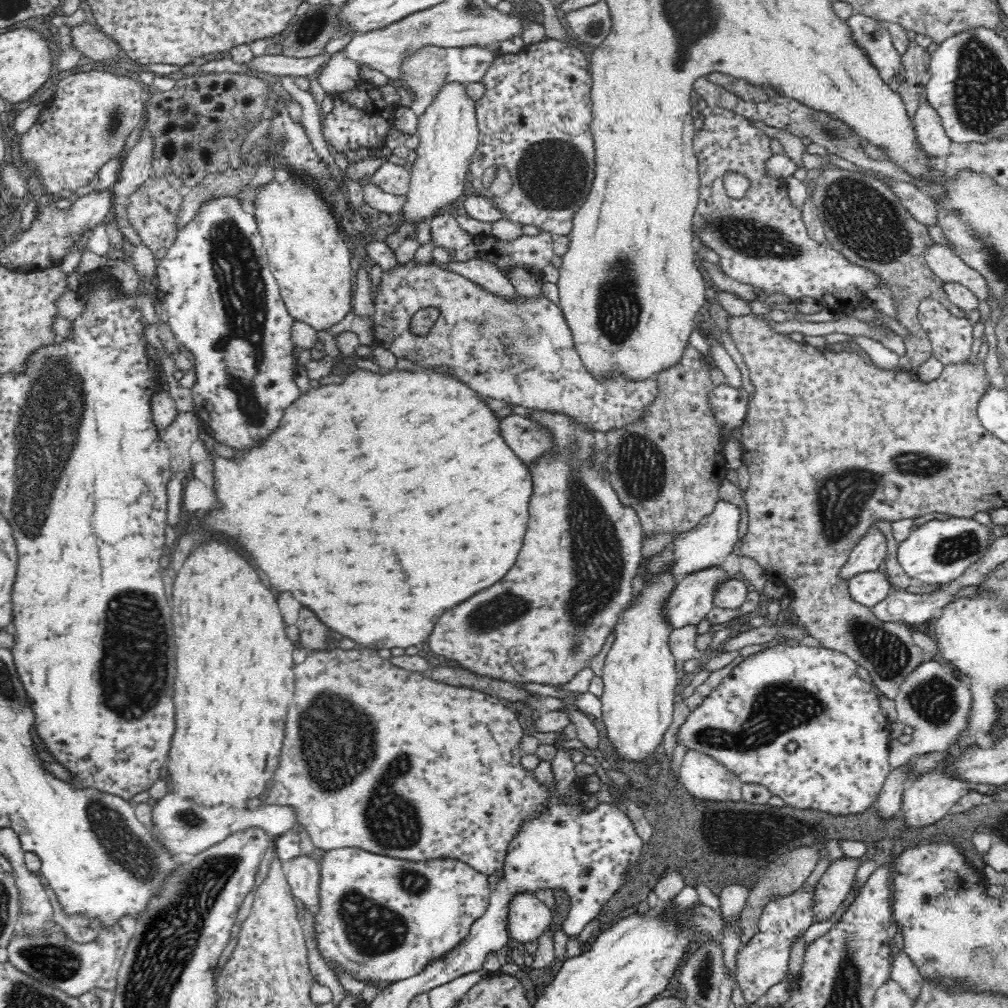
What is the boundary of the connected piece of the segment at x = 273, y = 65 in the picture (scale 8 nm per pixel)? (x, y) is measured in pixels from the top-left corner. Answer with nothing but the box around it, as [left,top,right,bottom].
[248,53,329,77]

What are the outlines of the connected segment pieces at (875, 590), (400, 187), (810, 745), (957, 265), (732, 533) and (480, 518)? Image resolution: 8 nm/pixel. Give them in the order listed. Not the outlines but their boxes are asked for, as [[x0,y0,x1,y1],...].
[[846,568,890,608],[369,162,411,195],[676,643,892,816],[926,244,990,301],[645,500,740,580],[199,367,534,649]]

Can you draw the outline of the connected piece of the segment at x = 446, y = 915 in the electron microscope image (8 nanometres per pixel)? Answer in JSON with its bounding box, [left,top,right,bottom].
[313,847,490,984]

